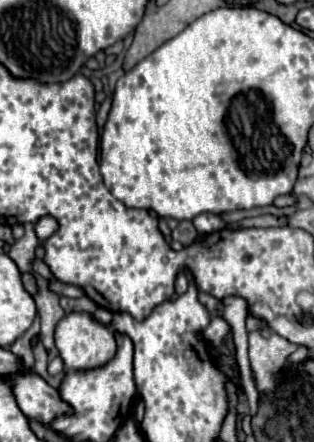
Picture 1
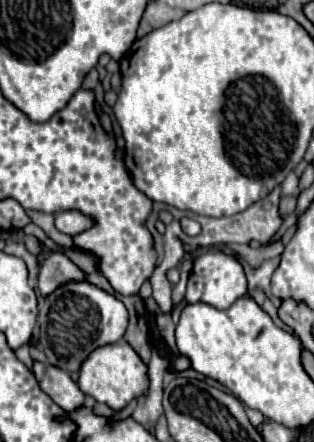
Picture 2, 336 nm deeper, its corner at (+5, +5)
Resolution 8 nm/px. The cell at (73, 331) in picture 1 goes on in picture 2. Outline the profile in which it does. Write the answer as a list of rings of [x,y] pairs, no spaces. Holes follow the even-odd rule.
[[[121,340],[117,344],[109,344],[105,348],[97,348],[97,352],[93,352],[81,366],[79,388],[87,396],[93,396],[97,402],[103,402],[113,410],[121,410],[131,400],[147,394],[147,390],[149,390],[147,364],[139,358],[139,354],[129,344],[125,344],[125,340]]]

